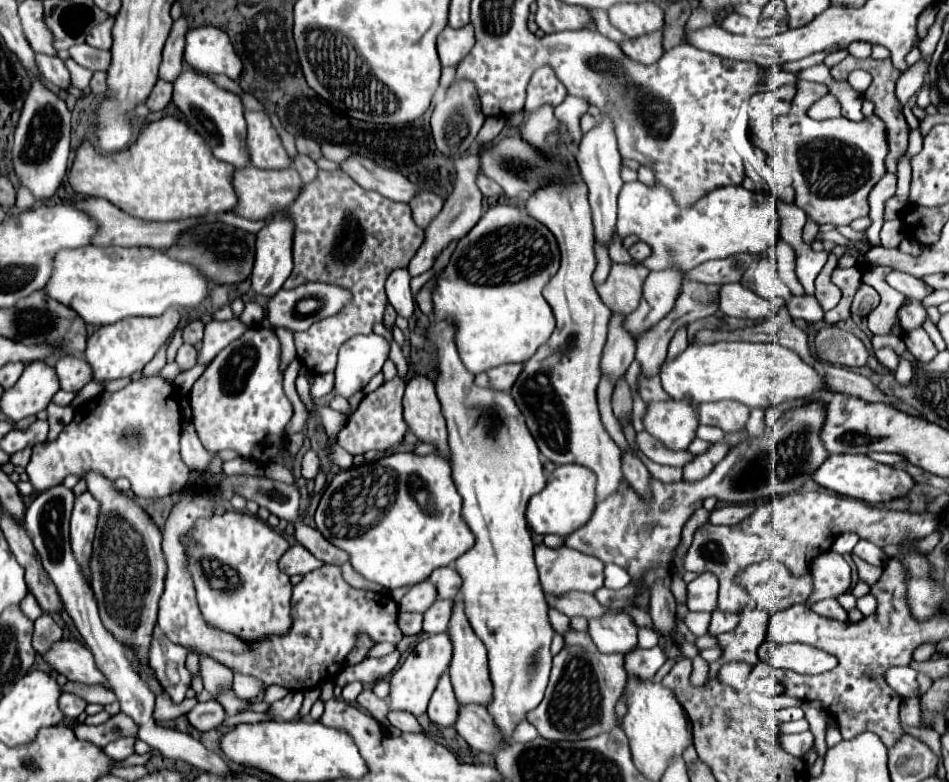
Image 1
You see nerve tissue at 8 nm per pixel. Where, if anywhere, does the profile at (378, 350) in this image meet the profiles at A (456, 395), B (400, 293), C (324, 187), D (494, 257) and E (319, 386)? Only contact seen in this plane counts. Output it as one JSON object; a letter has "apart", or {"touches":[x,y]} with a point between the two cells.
{"A":"apart","B":"apart","C":{"touches":[345,342]},"D":"apart","E":{"touches":[334,381]}}

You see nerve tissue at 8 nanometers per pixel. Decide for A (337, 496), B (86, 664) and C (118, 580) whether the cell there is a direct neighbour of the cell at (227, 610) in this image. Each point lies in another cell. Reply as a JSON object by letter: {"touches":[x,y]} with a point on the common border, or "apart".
{"A":"apart","B":"apart","C":"apart"}

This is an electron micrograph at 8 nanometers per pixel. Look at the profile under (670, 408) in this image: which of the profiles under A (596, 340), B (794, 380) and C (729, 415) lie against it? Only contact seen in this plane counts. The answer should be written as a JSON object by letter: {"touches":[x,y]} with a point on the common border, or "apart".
{"A":"apart","B":{"touches":[683,399]},"C":{"touches":[696,414]}}

